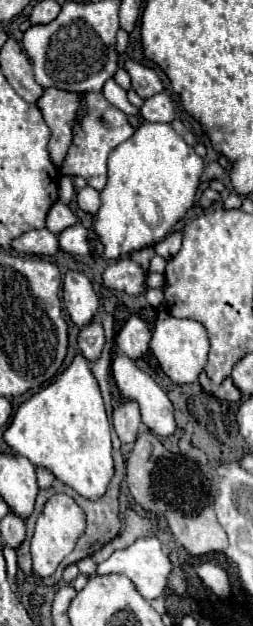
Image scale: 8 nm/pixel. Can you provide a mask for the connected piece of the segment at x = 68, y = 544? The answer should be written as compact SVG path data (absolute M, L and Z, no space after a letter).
M54 495L46 503L42 515L38 517L30 543L34 573L40 575L40 577L52 575L56 571L56 567L60 565L60 561L74 549L78 537L84 533L84 527L86 527L84 511L74 503L74 499L68 497L68 495Z

